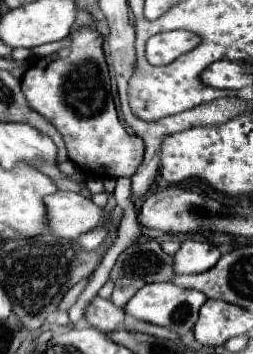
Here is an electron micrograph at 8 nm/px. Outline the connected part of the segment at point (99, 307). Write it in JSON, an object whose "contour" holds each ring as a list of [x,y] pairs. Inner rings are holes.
{"contour":[[[94,297],[94,301],[86,309],[86,321],[98,331],[110,335],[124,325],[124,309],[114,307],[110,299]]]}

